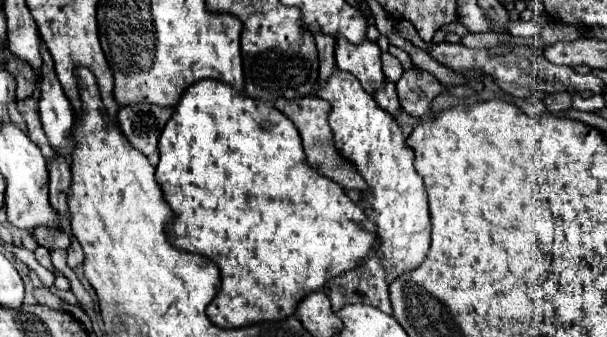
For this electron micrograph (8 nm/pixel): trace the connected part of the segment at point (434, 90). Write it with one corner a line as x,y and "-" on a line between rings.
416,68
404,72
404,76
396,82
396,92
402,108
414,118
424,118
430,102
444,90
446,88
436,80
436,76

